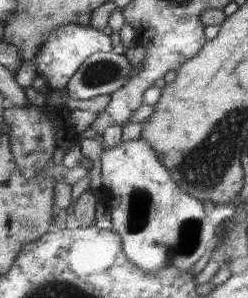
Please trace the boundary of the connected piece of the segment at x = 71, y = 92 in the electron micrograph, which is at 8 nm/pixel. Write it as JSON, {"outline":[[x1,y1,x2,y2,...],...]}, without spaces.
{"outline":[[111,51,89,54,67,82,67,95,74,100,88,100,110,94,128,82,132,67,124,54]]}

